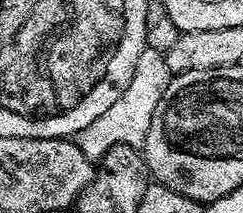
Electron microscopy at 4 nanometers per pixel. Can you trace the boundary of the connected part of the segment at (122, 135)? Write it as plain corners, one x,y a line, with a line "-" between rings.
154,48
142,50
139,62
135,62
135,74
127,90
123,90
123,94
115,98
114,104
105,113
99,114
95,122
91,122
91,126
83,126
83,130
77,132
75,143
79,146
79,150
83,150
83,154
89,160
100,162
107,154
107,150
115,146
140,149
147,138
147,130
151,130
151,118
155,118
155,106
159,106
159,98
163,98
163,90
167,90
170,79
171,73
167,70
164,52

